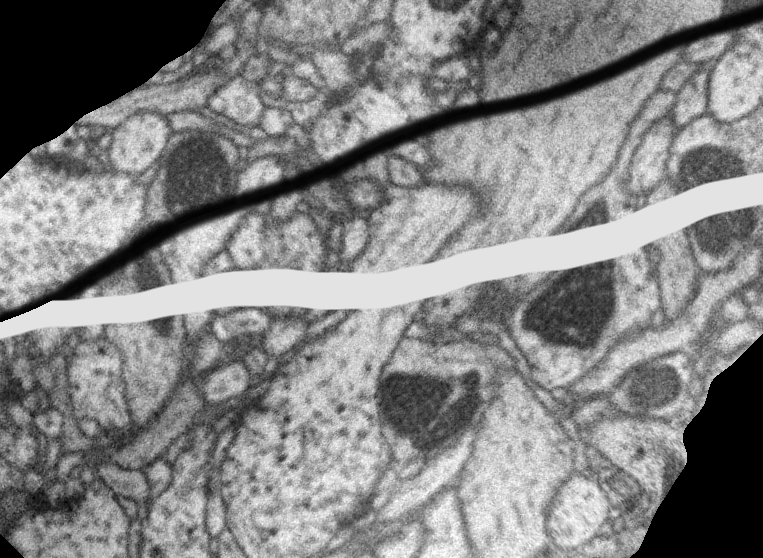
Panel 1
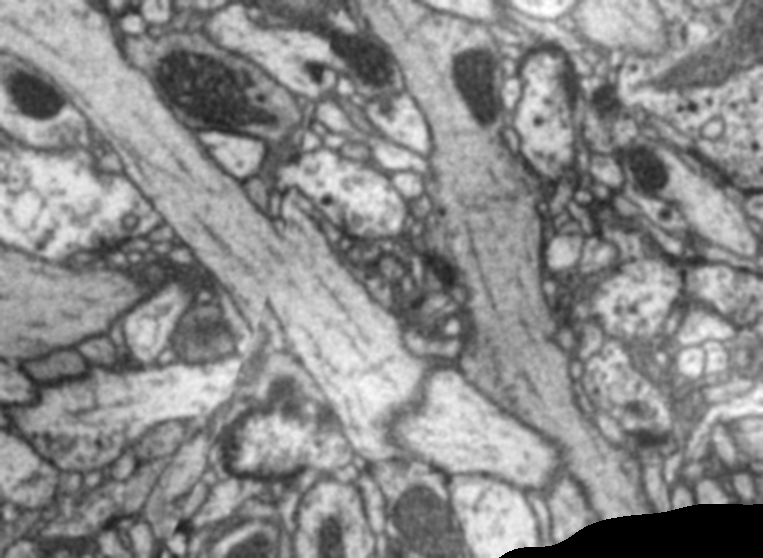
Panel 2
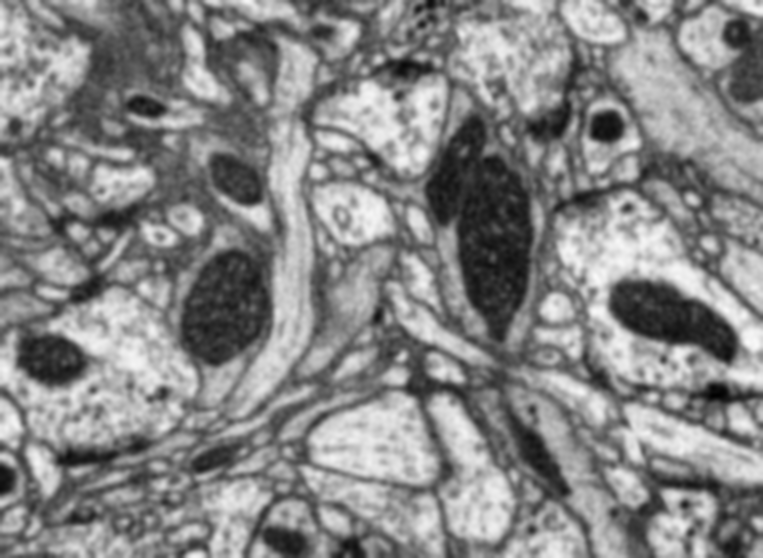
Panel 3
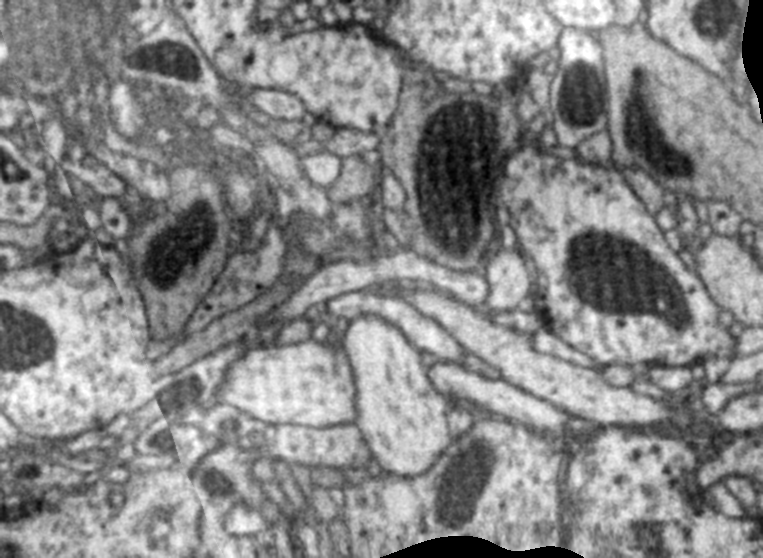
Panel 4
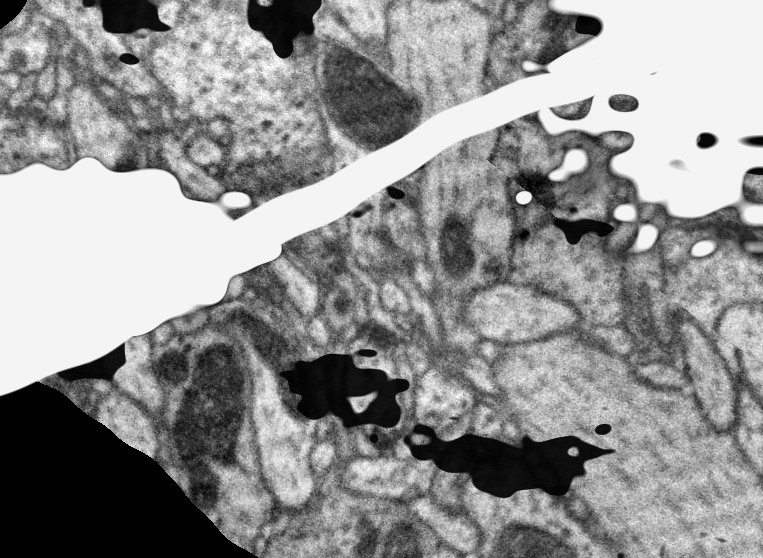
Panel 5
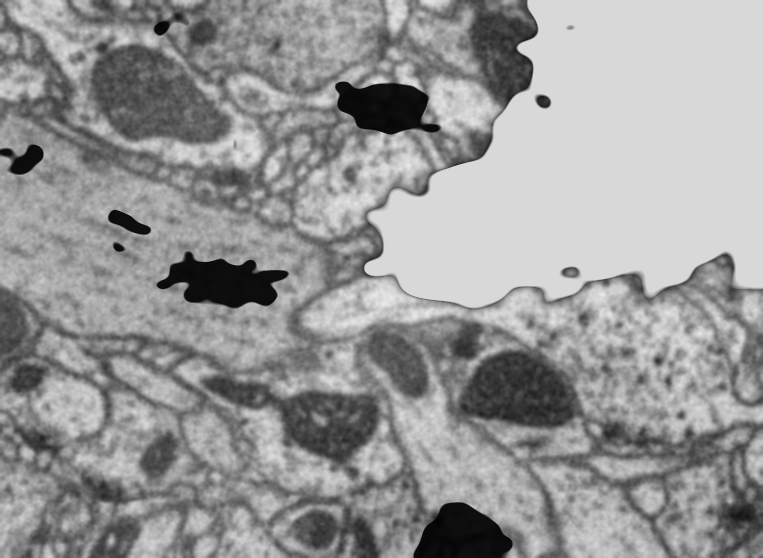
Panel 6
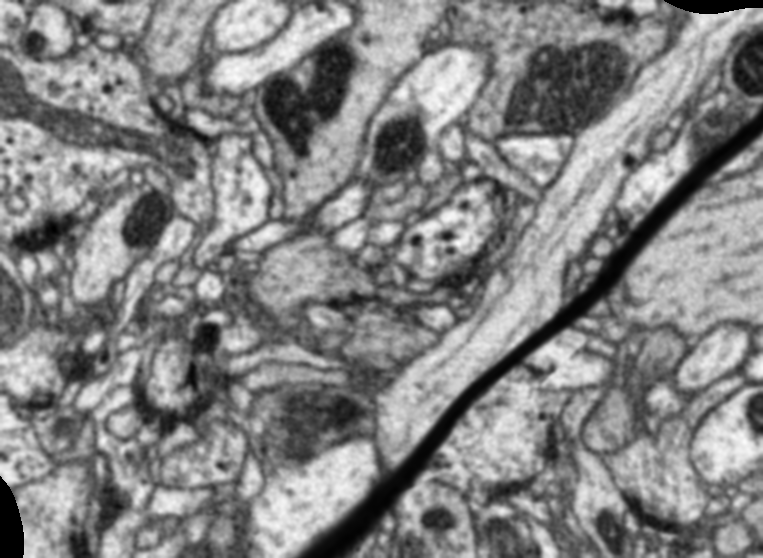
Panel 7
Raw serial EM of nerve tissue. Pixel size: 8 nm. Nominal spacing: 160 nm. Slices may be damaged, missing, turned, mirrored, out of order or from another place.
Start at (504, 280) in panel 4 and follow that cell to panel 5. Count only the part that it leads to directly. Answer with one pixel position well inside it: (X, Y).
(204, 150)

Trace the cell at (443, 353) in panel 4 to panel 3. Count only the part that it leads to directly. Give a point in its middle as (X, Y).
(443, 370)

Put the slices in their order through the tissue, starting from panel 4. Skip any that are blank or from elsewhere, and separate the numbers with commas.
4, 3, 2, 7, 5, 6, 1

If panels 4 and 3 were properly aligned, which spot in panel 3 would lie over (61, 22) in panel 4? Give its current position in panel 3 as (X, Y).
(100, 79)

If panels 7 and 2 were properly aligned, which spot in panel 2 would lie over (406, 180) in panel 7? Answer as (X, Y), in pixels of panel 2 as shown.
(383, 127)

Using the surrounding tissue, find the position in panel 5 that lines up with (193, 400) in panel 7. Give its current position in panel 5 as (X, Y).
(257, 49)

